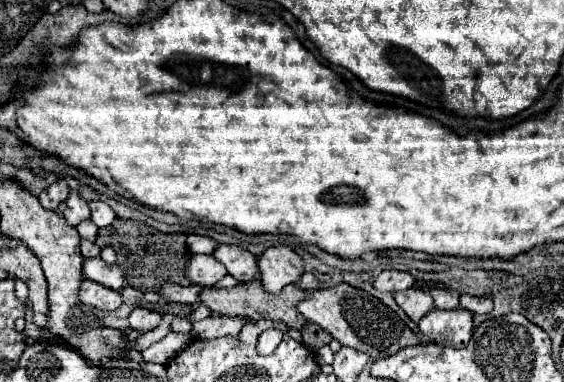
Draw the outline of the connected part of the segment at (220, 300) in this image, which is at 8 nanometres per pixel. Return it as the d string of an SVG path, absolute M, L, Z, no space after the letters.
M254 278L252 282L236 284L234 288L204 288L204 292L200 296L202 296L202 304L206 304L212 312L218 312L224 316L244 316L244 318L252 318L252 320L270 318L270 320L280 320L288 328L296 328L296 330L302 330L308 324L308 320L304 320L304 316L296 310L296 304L304 296L308 296L308 292L298 288L296 284L286 286L280 294L270 294L264 290L262 282L258 278Z

